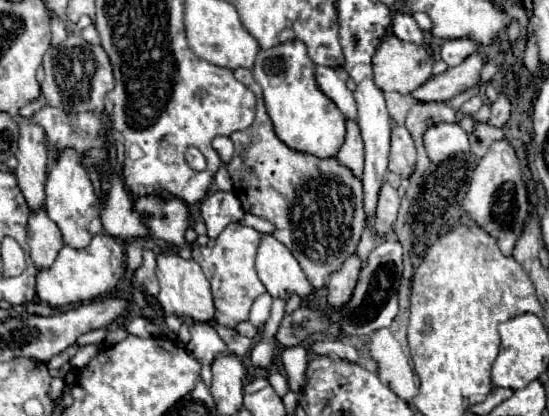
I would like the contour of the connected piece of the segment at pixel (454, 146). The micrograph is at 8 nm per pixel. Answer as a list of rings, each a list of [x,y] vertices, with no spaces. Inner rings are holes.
[[[431,122],[427,124],[423,132],[423,146],[425,146],[429,160],[439,164],[457,152],[467,152],[469,140],[467,140],[465,130],[459,124]]]

